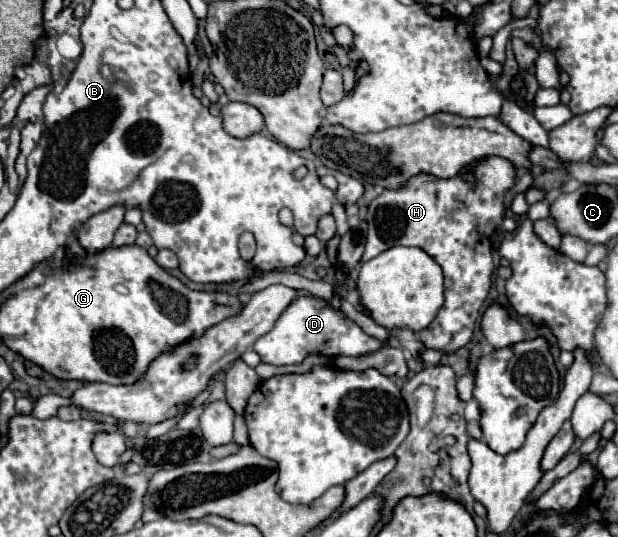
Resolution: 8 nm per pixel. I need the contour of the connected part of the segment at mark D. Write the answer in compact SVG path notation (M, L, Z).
M301 295L281 313L273 329L255 341L255 351L259 353L263 363L297 365L307 355L361 357L361 355L371 355L387 345L391 345L389 339L379 341L367 335L353 319L349 319L341 309L331 307L325 299L313 295Z

